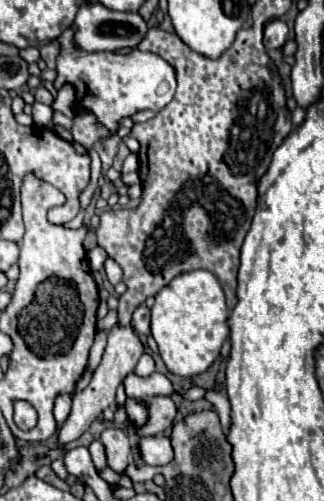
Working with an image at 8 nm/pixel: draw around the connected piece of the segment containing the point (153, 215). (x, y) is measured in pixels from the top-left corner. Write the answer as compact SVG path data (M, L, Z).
M160 27L150 29L148 35L146 35L146 39L142 39L142 43L140 43L138 47L140 47L142 51L158 53L160 57L164 57L164 59L176 69L178 89L176 89L174 99L172 99L154 119L150 119L150 121L146 121L146 123L136 123L136 125L132 127L132 137L136 137L138 143L140 143L140 151L138 151L138 165L140 165L140 167L138 167L138 173L140 173L140 181L142 181L142 189L144 189L144 191L142 191L142 197L140 197L140 205L138 205L136 209L110 209L110 211L104 211L104 213L100 215L98 245L108 253L110 259L114 259L114 261L122 267L122 271L124 271L124 283L126 283L128 291L120 297L118 323L116 323L116 325L110 329L110 333L108 333L108 345L106 345L106 349L104 349L104 355L102 355L102 361L100 361L98 369L96 369L94 375L92 375L90 385L88 385L84 391L80 391L78 395L74 395L72 411L70 411L66 423L64 423L64 425L58 429L58 433L56 433L56 435L58 435L58 441L56 441L56 447L58 447L58 449L66 449L68 443L80 439L80 435L82 435L84 431L88 431L88 427L92 425L92 421L98 419L98 415L102 415L102 411L104 411L106 407L114 405L114 397L116 397L118 385L124 381L124 377L126 377L128 373L134 371L134 367L136 367L140 355L144 353L144 347L142 347L142 341L138 339L138 335L136 335L136 331L134 331L134 327L132 327L132 313L134 313L134 309L136 309L138 305L142 305L142 303L146 301L148 295L156 295L164 285L168 285L168 283L170 283L176 275L180 275L180 273L194 271L194 269L206 269L206 271L214 273L214 275L220 279L220 283L224 283L222 287L224 287L224 293L226 293L226 301L230 301L228 307L232 309L232 307L236 305L236 275L238 275L238 265L240 265L240 263L238 263L238 257L240 257L242 241L244 241L244 237L246 237L246 233L248 233L248 229L250 229L250 221L252 221L254 211L256 211L256 195L258 195L258 193L256 193L256 181L258 181L258 179L264 175L264 171L268 169L274 149L276 149L276 147L282 143L282 139L292 131L290 111L288 111L288 107L286 107L286 95L284 95L282 83L280 83L280 77L278 77L278 73L276 73L276 69L274 69L274 63L270 61L268 53L266 53L266 49L264 49L264 45L262 45L262 31L260 31L260 29L256 29L256 27L240 29L238 35L236 35L236 41L232 43L232 47L228 47L228 49L222 53L222 57L218 57L218 59L210 59L210 57L204 57L204 55L192 51L176 33L166 33L166 31L162 31Z

